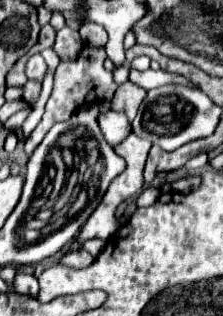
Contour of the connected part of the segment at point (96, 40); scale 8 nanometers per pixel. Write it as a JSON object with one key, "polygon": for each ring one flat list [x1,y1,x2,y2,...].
{"polygon":[[82,21,78,33,84,39,84,43,88,43,92,47,106,47,108,33,106,33,106,29,102,25,92,23,92,21]]}

